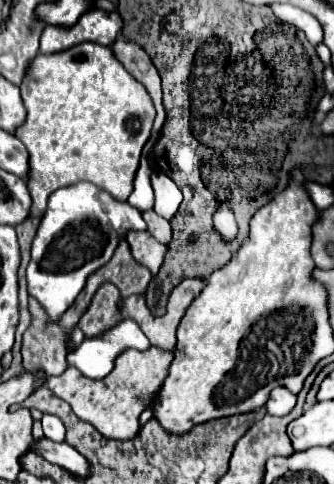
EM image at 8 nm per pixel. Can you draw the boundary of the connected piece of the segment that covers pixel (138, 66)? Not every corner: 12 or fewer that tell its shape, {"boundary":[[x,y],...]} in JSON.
{"boundary":[[119,36],[113,44],[117,60],[151,94],[157,120],[150,139],[165,122],[161,80],[149,54]]}

